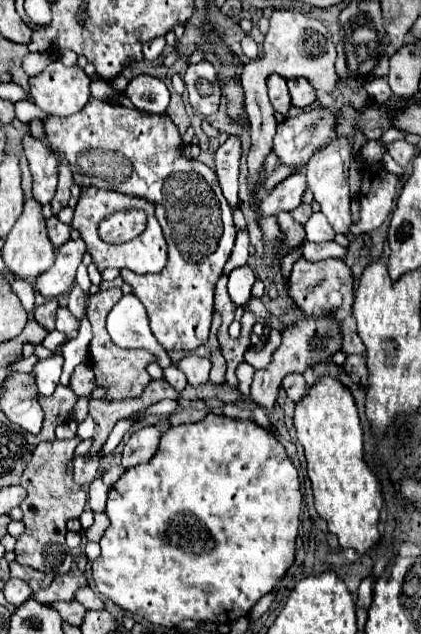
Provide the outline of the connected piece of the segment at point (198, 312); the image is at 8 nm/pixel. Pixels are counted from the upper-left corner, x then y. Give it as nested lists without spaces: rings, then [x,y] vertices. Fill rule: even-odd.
[[[89,98],[89,102],[85,104],[81,112],[67,118],[49,116],[43,120],[43,124],[45,124],[47,138],[43,140],[33,140],[29,136],[23,138],[23,150],[29,160],[29,168],[33,176],[35,200],[41,204],[47,204],[55,194],[57,158],[53,156],[51,150],[57,150],[65,154],[71,170],[79,166],[79,186],[97,186],[97,188],[121,192],[127,196],[145,198],[151,204],[155,204],[157,220],[167,240],[167,266],[157,274],[133,274],[131,270],[121,270],[121,276],[125,282],[133,286],[133,294],[145,304],[151,330],[163,348],[191,352],[199,348],[201,344],[205,344],[209,338],[209,328],[211,328],[215,284],[223,276],[223,268],[235,244],[235,224],[233,224],[231,208],[221,192],[217,174],[209,166],[197,160],[189,160],[183,154],[181,134],[167,114],[163,116],[141,114],[139,110],[133,110],[133,108]],[[81,154],[85,156],[83,162],[79,160]]]

